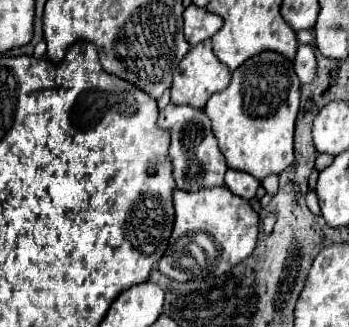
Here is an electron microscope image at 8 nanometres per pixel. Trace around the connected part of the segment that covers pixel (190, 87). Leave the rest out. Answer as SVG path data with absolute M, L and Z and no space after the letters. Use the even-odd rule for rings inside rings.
M211 40L193 46L181 60L171 86L173 104L189 104L203 108L205 102L229 86L231 70L215 58Z

